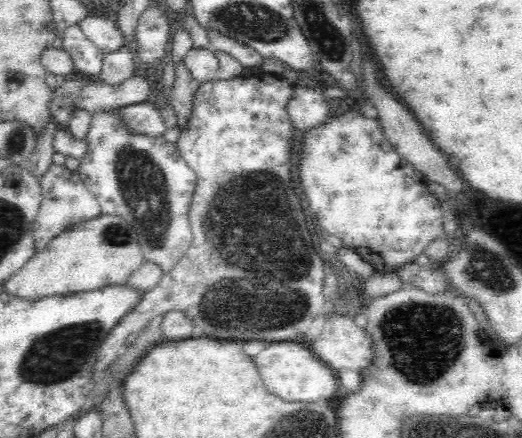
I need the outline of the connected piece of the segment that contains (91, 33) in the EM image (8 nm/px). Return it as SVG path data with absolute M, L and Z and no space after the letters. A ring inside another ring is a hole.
M91 16L85 17L79 24L83 26L85 34L99 46L99 49L103 50L105 55L125 47L125 43L135 54L139 49L137 35L125 36L123 30L119 28L119 24L117 25L117 21L113 21L113 19L107 19L104 16Z

